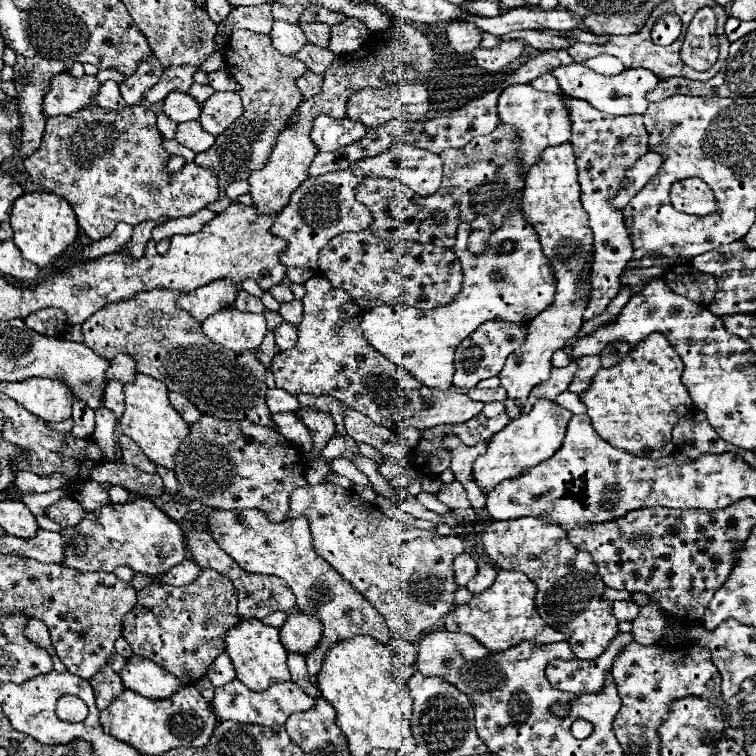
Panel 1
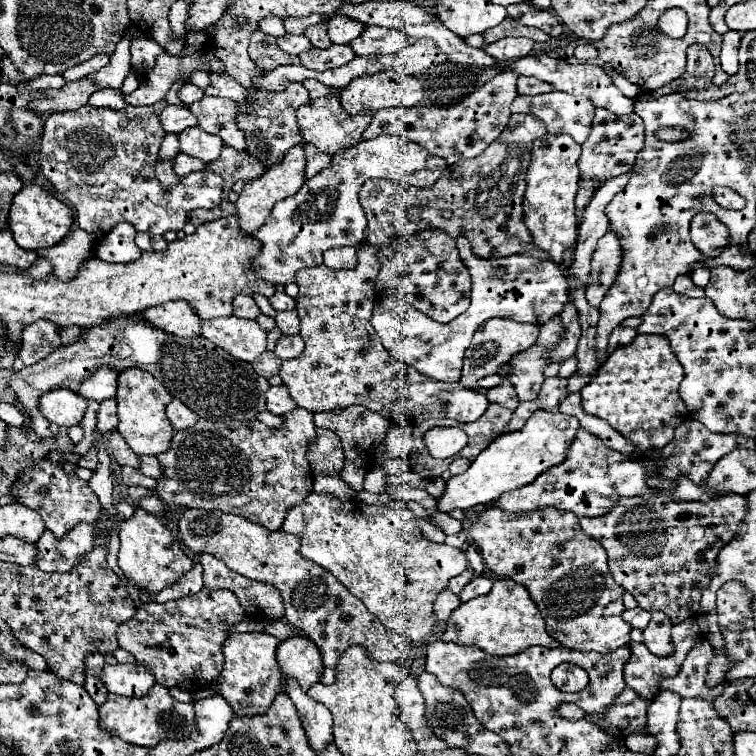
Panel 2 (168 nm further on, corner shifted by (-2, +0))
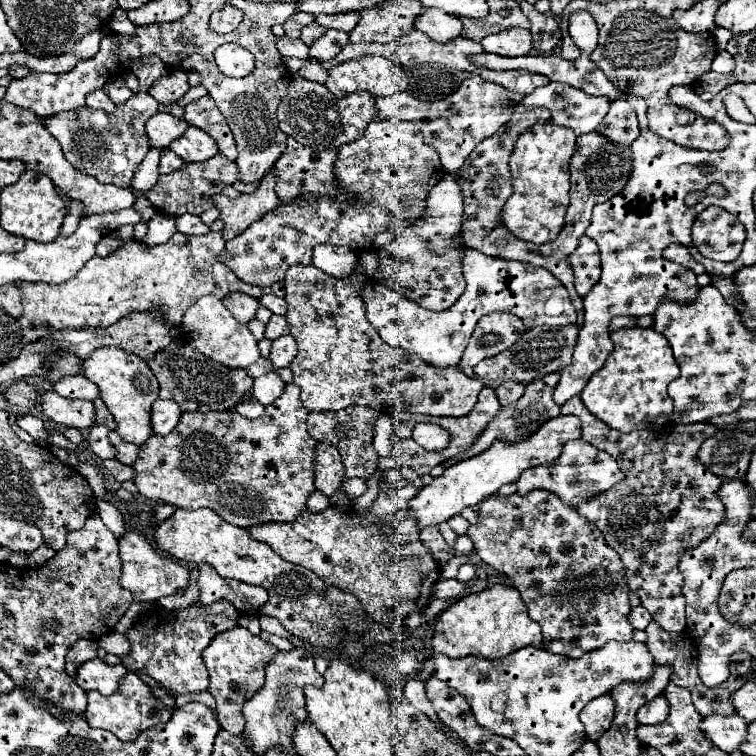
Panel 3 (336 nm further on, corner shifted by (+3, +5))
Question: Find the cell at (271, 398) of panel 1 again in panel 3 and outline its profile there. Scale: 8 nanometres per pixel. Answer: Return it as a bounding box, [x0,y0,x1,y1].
[253,372,285,406]

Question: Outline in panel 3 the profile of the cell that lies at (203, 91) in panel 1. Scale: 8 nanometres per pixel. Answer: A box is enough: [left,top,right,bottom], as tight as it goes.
[149,70,189,104]

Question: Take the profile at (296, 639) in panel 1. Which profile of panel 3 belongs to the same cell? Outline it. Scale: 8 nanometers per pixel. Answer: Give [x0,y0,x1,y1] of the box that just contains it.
[243,648,323,754]

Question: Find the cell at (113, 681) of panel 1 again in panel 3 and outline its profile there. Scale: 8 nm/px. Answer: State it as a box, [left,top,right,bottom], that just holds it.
[67,640,97,678]

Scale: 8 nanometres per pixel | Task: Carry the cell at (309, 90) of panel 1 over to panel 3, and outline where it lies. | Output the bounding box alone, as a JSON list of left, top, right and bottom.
[299,60,329,84]

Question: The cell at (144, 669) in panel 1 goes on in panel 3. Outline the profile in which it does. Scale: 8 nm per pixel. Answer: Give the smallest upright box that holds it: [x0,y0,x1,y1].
[77,658,127,696]

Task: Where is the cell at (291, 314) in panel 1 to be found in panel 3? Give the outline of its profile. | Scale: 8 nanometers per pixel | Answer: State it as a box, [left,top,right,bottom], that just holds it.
[265,316,289,340]

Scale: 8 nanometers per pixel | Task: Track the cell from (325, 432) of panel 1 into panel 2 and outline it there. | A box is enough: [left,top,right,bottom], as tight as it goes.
[308,431,344,475]

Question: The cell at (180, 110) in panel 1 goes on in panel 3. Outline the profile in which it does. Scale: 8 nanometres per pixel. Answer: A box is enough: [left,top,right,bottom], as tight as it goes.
[145,112,189,148]

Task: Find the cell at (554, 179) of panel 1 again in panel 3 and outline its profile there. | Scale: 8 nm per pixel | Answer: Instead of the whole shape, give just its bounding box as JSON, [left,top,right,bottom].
[501,124,575,244]

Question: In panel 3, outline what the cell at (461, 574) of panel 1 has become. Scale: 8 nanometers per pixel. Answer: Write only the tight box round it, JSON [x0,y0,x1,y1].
[433,580,467,600]

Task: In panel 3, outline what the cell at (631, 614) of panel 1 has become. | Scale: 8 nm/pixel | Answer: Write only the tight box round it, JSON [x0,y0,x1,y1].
[629,606,651,630]

